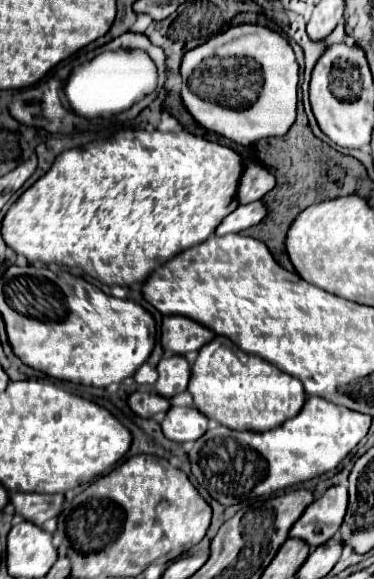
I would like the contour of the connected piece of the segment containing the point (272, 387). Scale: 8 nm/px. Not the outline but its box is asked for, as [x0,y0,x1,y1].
[189,336,305,432]

